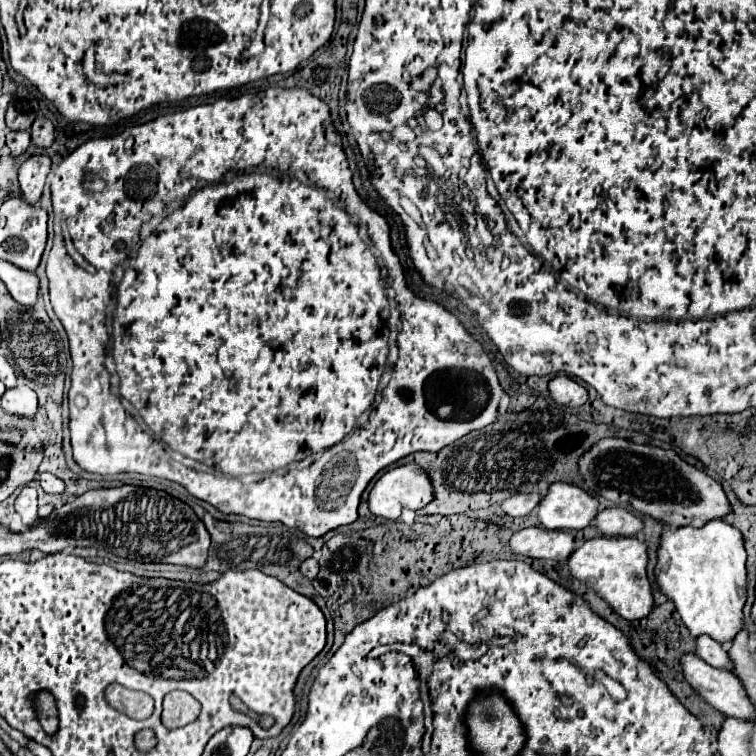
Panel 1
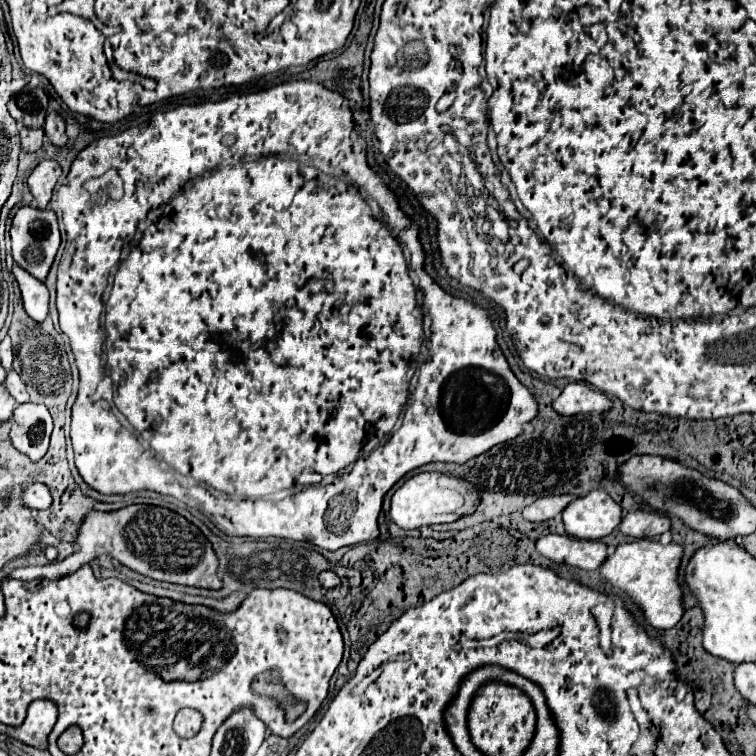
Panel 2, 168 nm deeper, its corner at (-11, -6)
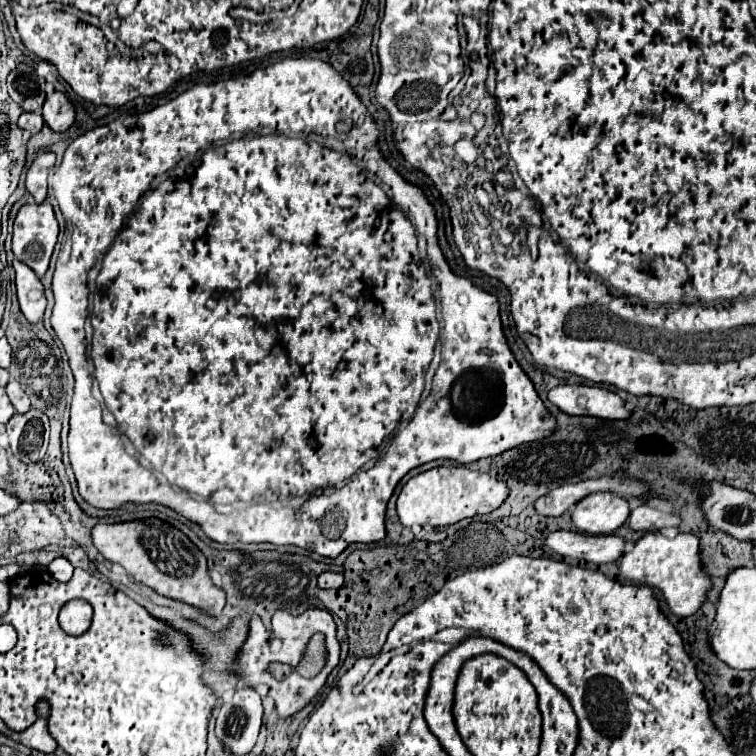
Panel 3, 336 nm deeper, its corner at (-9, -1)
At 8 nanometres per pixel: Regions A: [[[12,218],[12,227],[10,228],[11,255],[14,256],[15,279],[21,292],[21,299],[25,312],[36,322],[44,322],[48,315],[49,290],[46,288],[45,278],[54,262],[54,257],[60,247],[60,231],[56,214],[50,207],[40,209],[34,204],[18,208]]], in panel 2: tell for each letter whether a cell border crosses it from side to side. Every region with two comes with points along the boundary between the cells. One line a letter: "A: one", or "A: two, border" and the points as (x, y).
A: two, border (16, 264), (30, 273), (44, 282)

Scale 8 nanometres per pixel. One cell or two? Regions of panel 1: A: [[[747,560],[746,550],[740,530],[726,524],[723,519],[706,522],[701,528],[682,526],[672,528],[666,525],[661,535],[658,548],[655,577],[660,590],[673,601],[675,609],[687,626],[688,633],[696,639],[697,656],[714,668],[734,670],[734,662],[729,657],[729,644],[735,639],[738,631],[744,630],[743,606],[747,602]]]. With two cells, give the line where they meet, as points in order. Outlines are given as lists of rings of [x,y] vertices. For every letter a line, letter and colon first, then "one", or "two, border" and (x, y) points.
A: two, border (695, 638), (701, 634), (706, 634), (721, 643), (728, 644)

